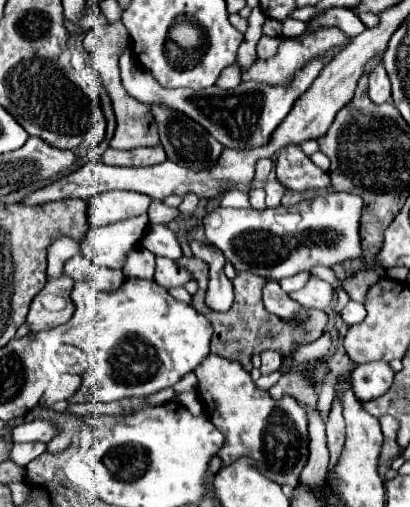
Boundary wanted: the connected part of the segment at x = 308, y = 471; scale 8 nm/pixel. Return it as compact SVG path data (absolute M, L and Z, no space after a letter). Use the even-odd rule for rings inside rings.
M306 408L308 414L308 462L300 474L300 482L306 486L320 486L326 480L330 452L326 446L324 418L316 408Z

